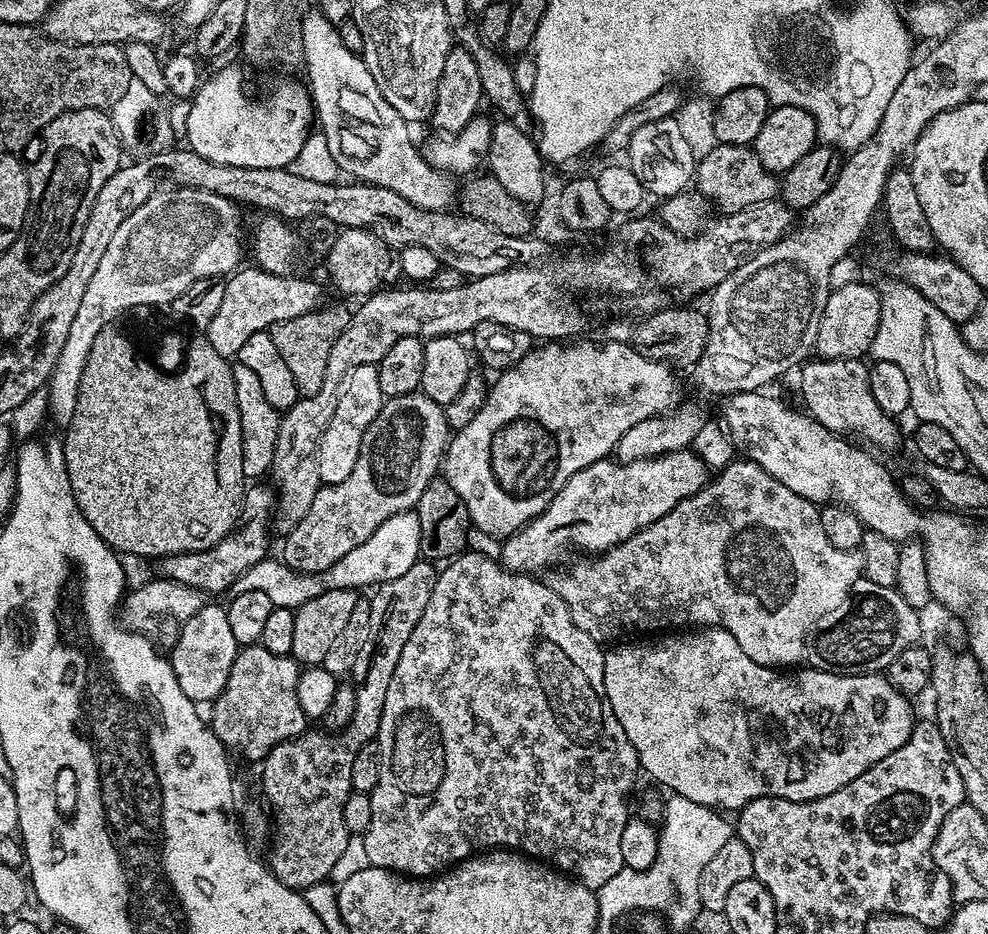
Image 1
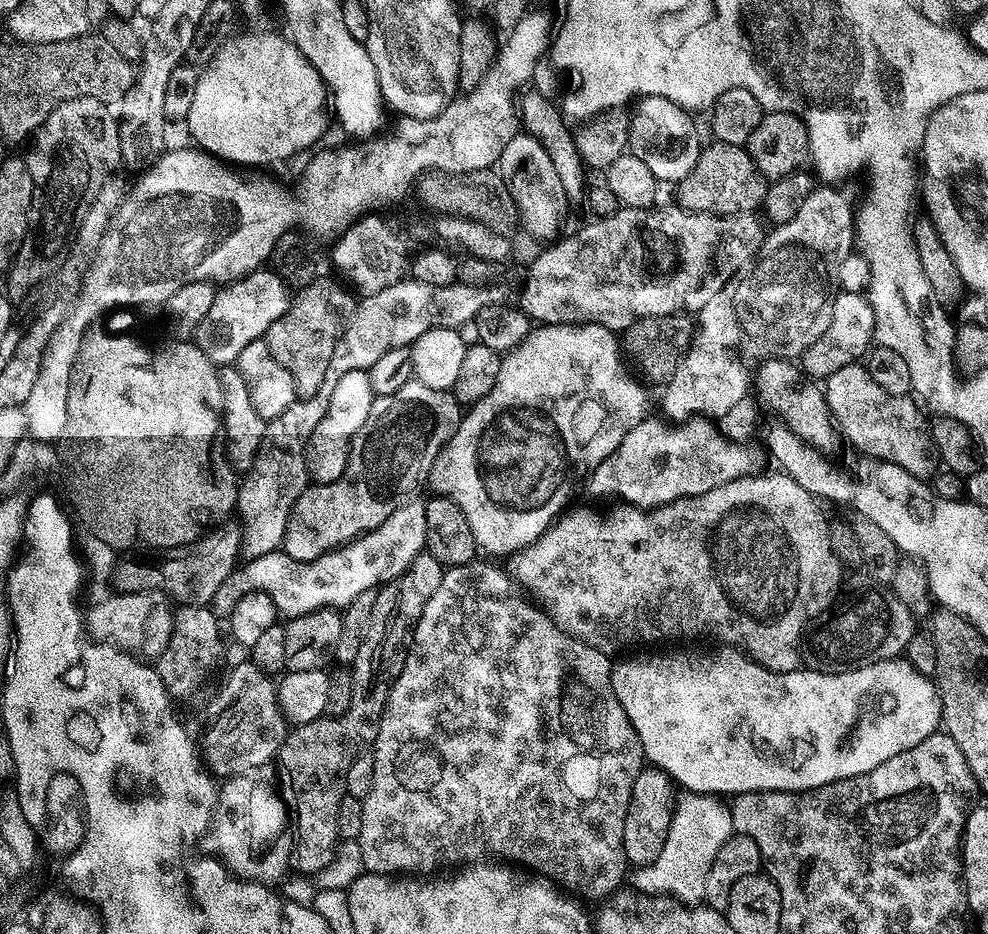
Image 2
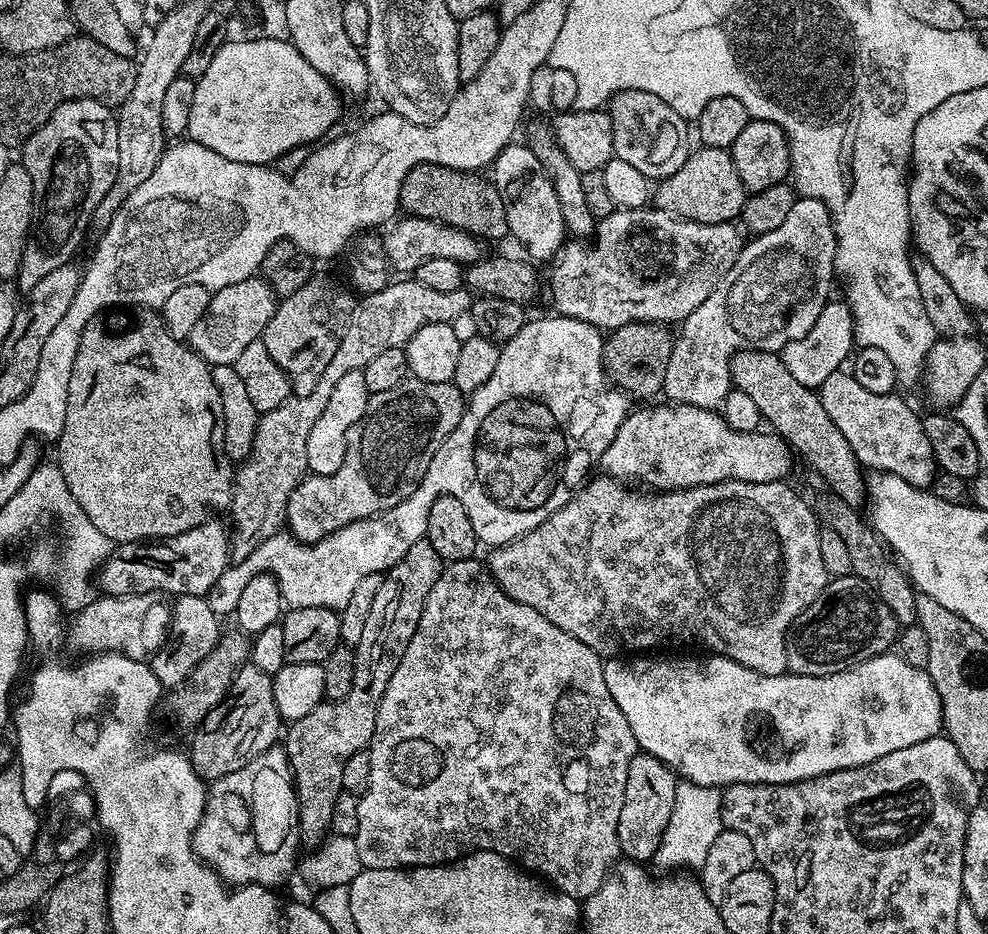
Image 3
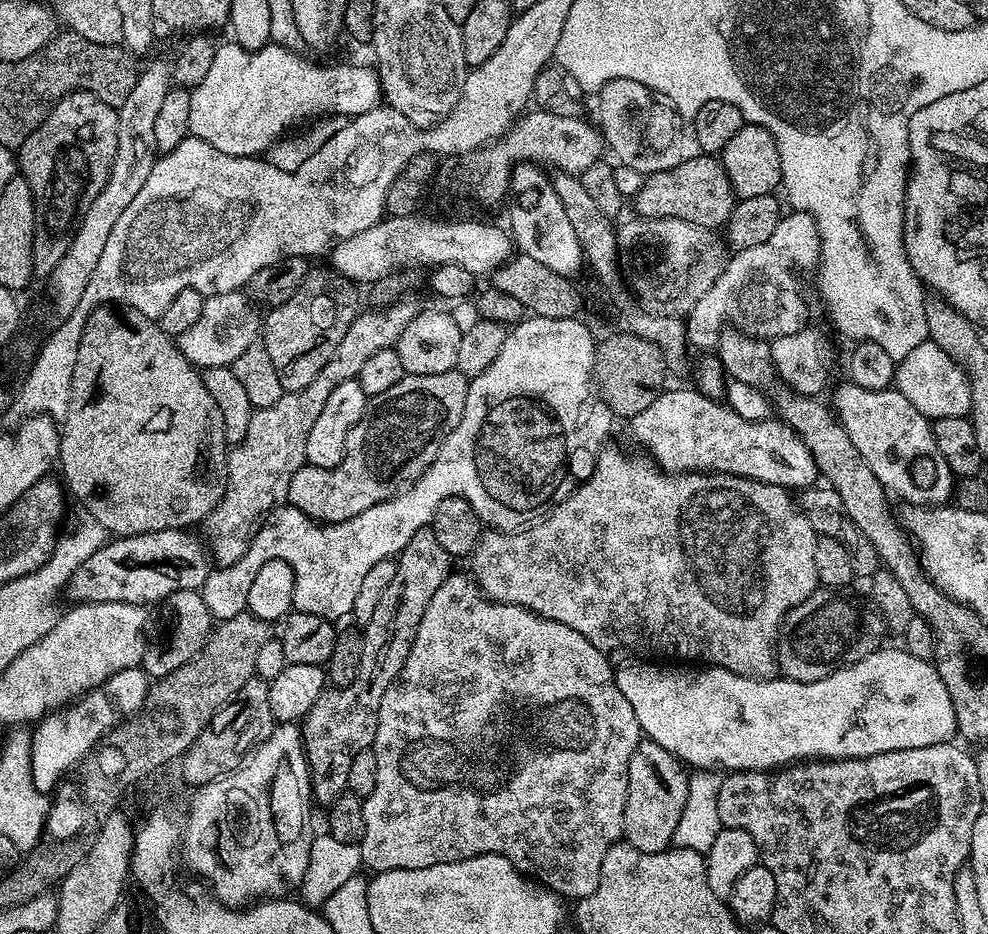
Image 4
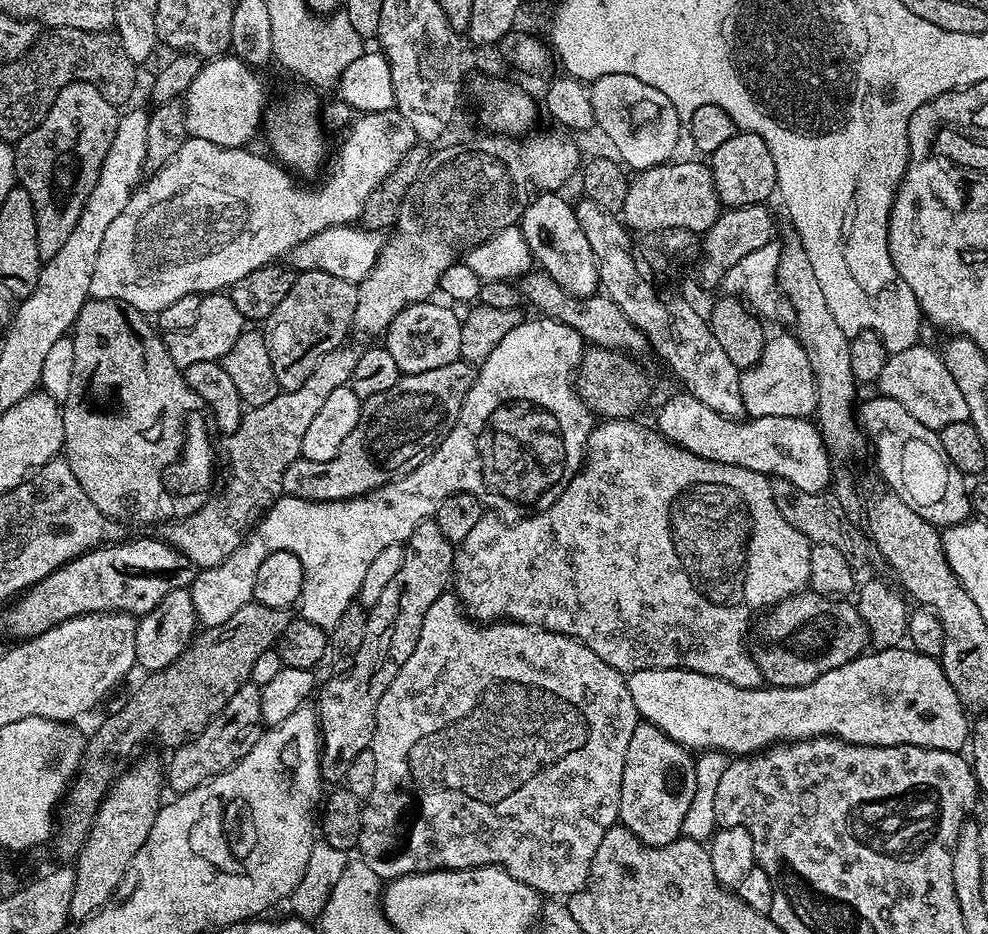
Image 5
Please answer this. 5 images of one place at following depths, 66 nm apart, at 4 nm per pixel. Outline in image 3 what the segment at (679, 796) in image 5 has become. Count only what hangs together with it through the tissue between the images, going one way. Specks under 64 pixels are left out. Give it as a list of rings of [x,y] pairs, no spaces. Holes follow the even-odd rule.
[[[640,752],[632,759],[630,774],[626,776],[626,798],[622,802],[622,818],[618,818],[620,850],[629,861],[645,862],[644,860],[651,861],[655,857],[662,842],[662,834],[666,830],[666,822],[670,822],[670,813],[674,811],[674,790],[677,783],[677,773],[649,752]]]

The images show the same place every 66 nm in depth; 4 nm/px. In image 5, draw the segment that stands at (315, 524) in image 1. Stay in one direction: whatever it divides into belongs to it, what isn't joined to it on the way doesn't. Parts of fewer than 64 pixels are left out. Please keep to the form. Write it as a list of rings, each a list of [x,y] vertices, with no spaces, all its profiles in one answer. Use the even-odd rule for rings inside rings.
[[[461,359],[438,366],[438,370],[401,375],[400,381],[390,386],[386,394],[363,401],[358,426],[346,434],[346,442],[342,442],[338,454],[330,458],[330,462],[310,462],[303,458],[290,462],[286,474],[282,474],[283,491],[303,500],[354,500],[418,470],[432,449],[458,422],[462,402],[474,386],[477,375],[477,369]]]

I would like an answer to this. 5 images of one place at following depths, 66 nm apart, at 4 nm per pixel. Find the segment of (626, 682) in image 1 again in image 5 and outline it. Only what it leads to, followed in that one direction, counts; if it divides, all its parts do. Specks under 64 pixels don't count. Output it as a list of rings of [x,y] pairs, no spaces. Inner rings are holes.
[[[908,646],[869,651],[801,688],[739,688],[717,676],[688,672],[685,668],[647,668],[627,673],[626,679],[641,721],[658,726],[658,730],[684,748],[715,750],[732,758],[751,756],[781,742],[811,740],[814,736],[835,736],[866,746],[913,744],[947,752],[960,752],[970,740],[969,713],[954,686],[950,686],[939,659]]]

